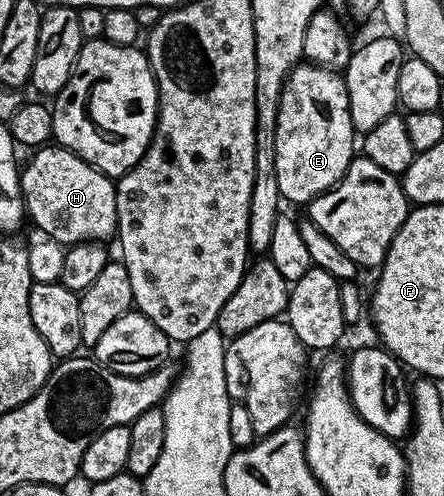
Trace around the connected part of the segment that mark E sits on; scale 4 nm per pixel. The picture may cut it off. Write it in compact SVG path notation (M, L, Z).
M301 62L284 80L282 98L278 102L278 128L276 130L276 173L278 190L285 201L307 206L315 196L321 196L338 183L350 166L354 129L348 109L348 91L343 75L331 68Z

